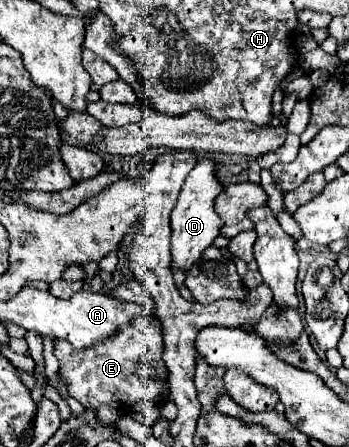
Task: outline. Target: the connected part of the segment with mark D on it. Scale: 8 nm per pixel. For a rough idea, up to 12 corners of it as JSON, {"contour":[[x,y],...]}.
{"contour":[[199,161],[171,211],[173,269],[187,273],[219,235],[223,191]]}

